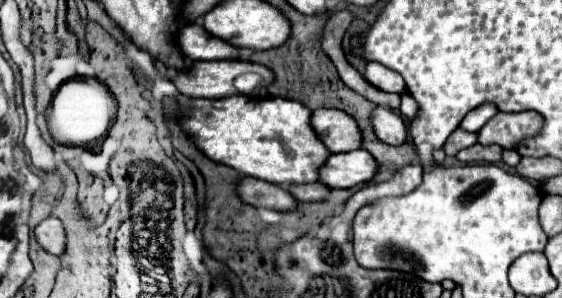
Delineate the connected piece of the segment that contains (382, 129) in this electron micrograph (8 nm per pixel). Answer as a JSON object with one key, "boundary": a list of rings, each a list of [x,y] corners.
{"boundary":[[[377,108],[371,116],[371,124],[375,128],[377,138],[391,146],[401,146],[409,136],[405,118],[389,108]]]}

